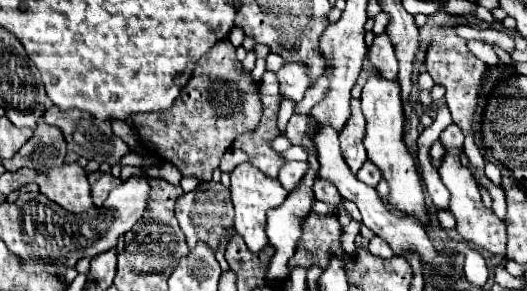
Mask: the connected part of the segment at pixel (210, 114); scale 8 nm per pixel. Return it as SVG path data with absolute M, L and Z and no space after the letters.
M226 39L226 41L218 41L198 61L192 79L182 89L180 101L176 101L168 113L166 111L140 113L132 117L130 123L134 123L140 143L148 153L152 153L154 157L162 157L168 163L176 165L184 177L198 177L202 181L210 181L212 171L220 165L220 159L226 153L226 149L230 149L232 141L242 133L254 131L260 125L260 117L262 117L262 101L258 97L258 81L252 79L250 71L244 71L242 61L236 59L234 45Z

